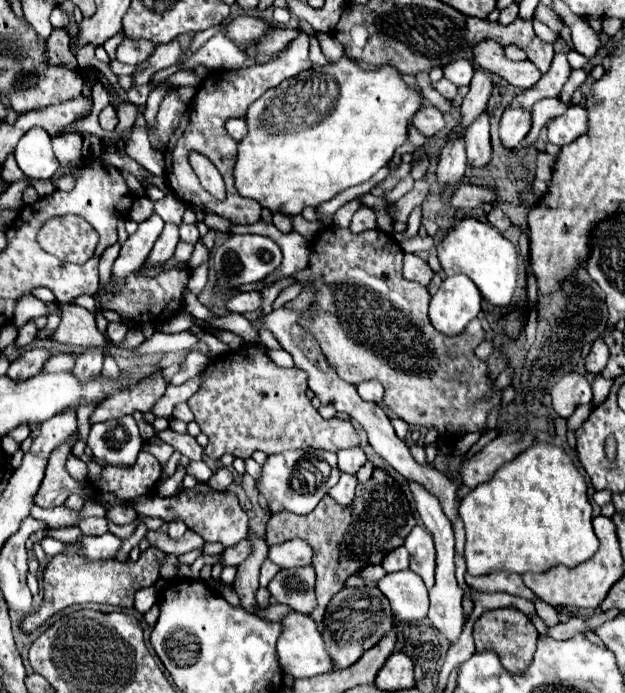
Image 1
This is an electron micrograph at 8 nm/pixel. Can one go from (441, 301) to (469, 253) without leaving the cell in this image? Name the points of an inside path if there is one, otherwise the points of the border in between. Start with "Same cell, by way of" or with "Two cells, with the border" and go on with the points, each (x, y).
Two cells, with the border (444, 276), (460, 274), (468, 276), (476, 284), (485, 301)

